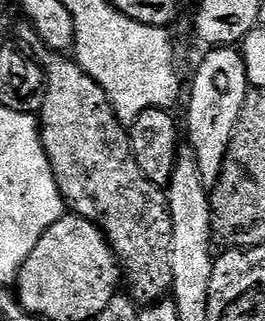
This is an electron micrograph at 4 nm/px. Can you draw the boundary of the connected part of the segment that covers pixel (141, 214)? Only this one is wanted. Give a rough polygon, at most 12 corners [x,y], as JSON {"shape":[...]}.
{"shape":[[75,58],[44,70],[40,140],[71,214],[112,246],[127,294],[172,290],[165,188]]}

